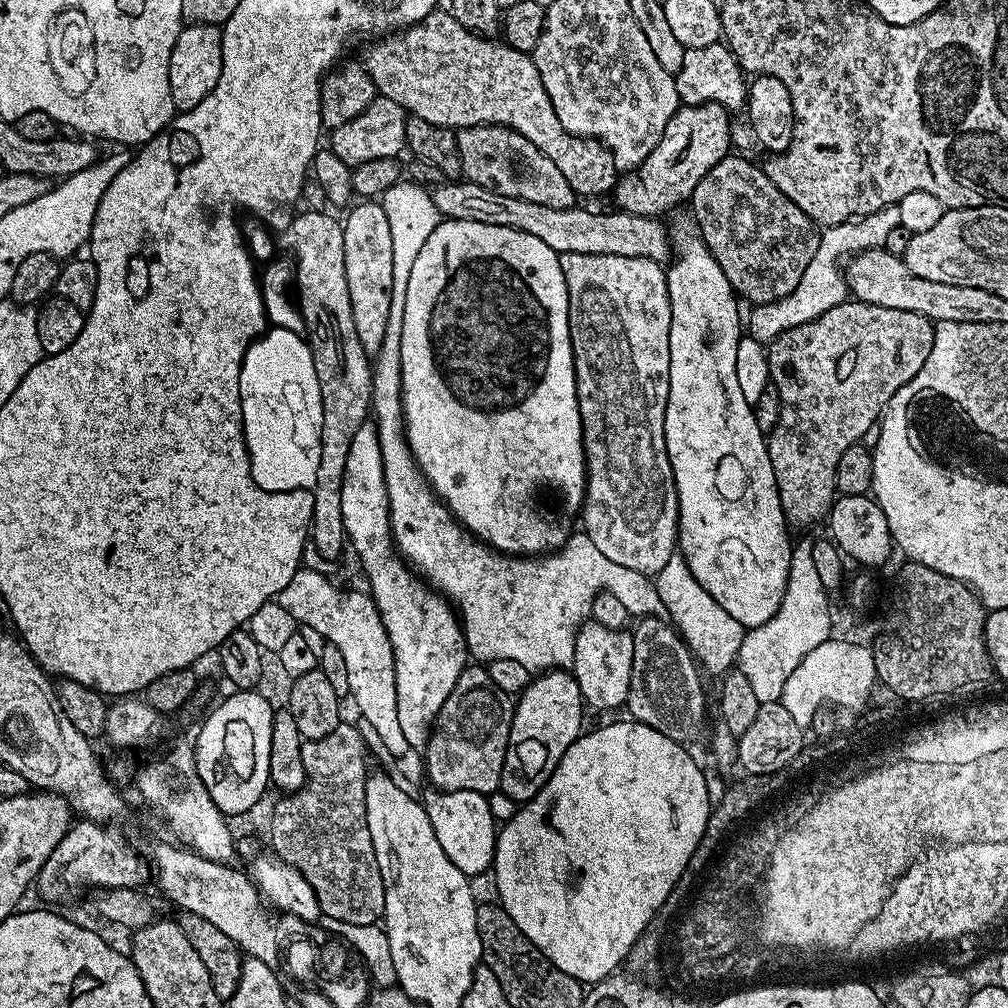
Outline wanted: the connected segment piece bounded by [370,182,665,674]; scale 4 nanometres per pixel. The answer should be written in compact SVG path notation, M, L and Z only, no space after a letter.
M411 182L390 186L378 202L386 210L390 222L390 238L394 242L394 290L390 298L390 318L386 321L386 336L376 352L372 365L371 419L376 425L378 446L382 450L382 470L386 482L386 498L390 510L392 543L396 551L437 592L448 597L454 605L460 625L464 627L464 640L473 661L491 662L498 658L510 658L510 662L522 662L533 673L543 674L549 670L568 670L574 662L576 629L592 615L592 603L599 592L614 594L626 606L633 617L665 615L662 598L658 598L655 579L638 570L629 570L610 562L594 542L582 530L573 531L559 550L551 554L525 554L514 556L497 552L483 540L477 540L437 496L424 476L424 472L412 456L408 435L404 432L404 407L402 406L402 314L406 310L406 282L410 282L410 270L414 266L426 238L434 234L442 219L438 206L434 206L431 191L427 187Z

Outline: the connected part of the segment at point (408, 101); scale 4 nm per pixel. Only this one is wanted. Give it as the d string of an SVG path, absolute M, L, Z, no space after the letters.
M439 11L426 14L426 18L422 18L417 24L369 44L372 45L362 57L364 69L370 74L377 93L398 102L398 106L402 106L405 112L418 118L426 118L426 122L434 122L434 126L453 130L490 124L512 128L538 146L538 150L542 150L542 154L562 170L563 177L577 197L604 196L607 192L609 195L615 189L618 169L612 151L602 142L570 134L566 126L558 122L558 114L554 114L550 94L546 94L542 78L529 53L514 50L499 39L471 32L456 21L451 12Z

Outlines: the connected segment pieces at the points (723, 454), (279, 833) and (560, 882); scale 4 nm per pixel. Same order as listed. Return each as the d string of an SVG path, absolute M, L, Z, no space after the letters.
M687 219L678 221L674 226L671 225L670 232L674 237L675 256L671 261L672 269L669 267L666 272L672 321L670 322L670 394L666 402L664 437L680 507L678 552L683 556L686 566L690 566L690 574L694 574L694 578L698 578L702 590L706 590L706 594L710 594L710 598L714 598L714 602L718 602L718 606L722 606L722 610L726 610L726 614L730 614L730 618L734 618L734 622L738 622L747 630L770 622L770 618L774 618L774 614L778 614L778 606L782 606L782 594L786 594L786 582L790 574L790 558L794 541L788 537L790 525L784 518L782 502L774 478L774 466L770 466L766 434L758 426L753 405L748 404L746 398L742 398L742 389L738 386L734 358L738 358L738 342L742 335L742 312L740 316L739 308L741 305L738 303L736 293L732 291L722 266L718 266L718 262L712 257L706 246L706 242L700 237L700 230L696 226L695 219Z
M342 722L326 738L317 740L304 740L300 745L302 750L302 766L304 767L304 787L298 792L285 795L284 800L276 804L276 809L272 812L272 848L271 851L280 859L285 860L294 870L298 870L314 890L318 898L318 904L323 917L335 918L340 922L353 923L364 926L379 923L385 912L386 894L384 893L384 883L382 874L378 870L378 858L374 858L374 842L370 842L370 826L366 826L366 778L370 771L368 765L368 748L364 745L364 736L348 722Z
M631 718L623 719L580 735L566 750L566 754L562 754L554 774L550 774L540 793L533 800L521 803L514 818L503 821L496 838L494 873L496 872L496 892L500 895L499 903L510 914L510 918L514 918L518 930L522 930L522 934L526 934L526 938L530 938L530 942L542 950L551 964L588 986L613 975L625 963L630 948L686 870L690 856L703 838L710 811L704 772L692 761L691 754L684 749L687 747L681 741L666 738L666 734L642 722Z

